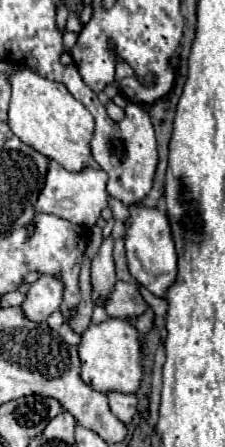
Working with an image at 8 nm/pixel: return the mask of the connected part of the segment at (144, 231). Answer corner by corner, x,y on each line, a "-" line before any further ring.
143,204
129,206
129,220
125,222
125,250
127,250
127,264
131,276
149,288
155,296
165,296
169,282
177,276
177,252
171,236
169,218
165,212
157,208
149,208

